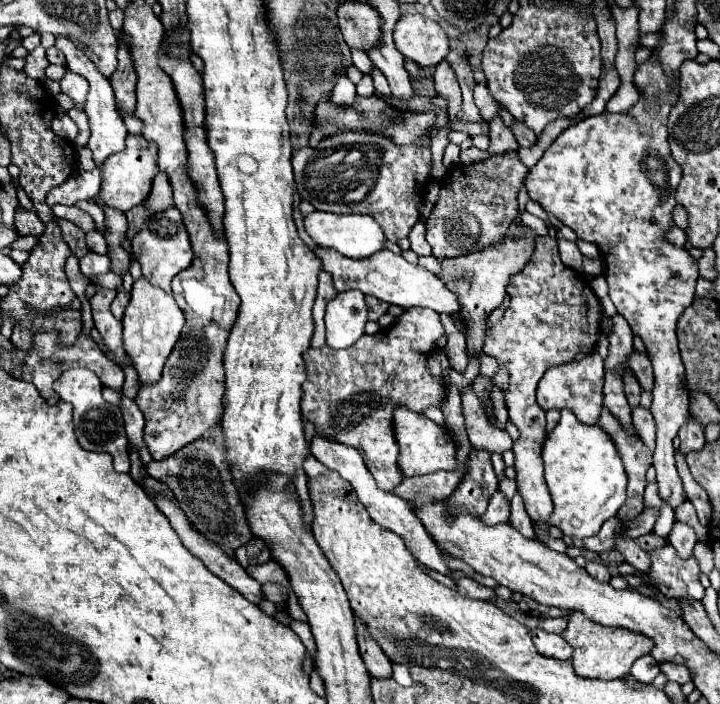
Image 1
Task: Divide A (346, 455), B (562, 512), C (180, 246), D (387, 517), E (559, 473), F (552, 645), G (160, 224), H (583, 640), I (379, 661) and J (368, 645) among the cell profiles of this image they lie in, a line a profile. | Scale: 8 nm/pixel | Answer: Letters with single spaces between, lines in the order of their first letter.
A D
B E
C G
F
H
I J

